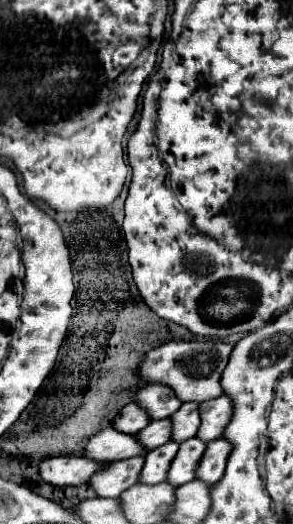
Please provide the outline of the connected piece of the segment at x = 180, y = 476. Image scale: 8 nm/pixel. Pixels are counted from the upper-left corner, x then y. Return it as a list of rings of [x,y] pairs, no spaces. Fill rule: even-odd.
[[[200,438],[184,440],[168,472],[168,482],[172,486],[182,486],[186,482],[192,482],[196,478],[196,468],[204,456],[204,450],[206,450],[206,444]]]

